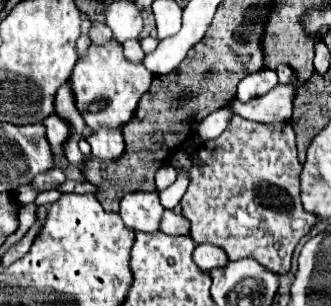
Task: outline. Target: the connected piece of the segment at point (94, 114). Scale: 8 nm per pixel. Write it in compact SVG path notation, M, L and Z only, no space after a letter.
M110 40L108 44L102 46L90 44L86 54L78 58L74 72L70 76L70 88L74 94L76 108L90 130L96 130L100 126L122 128L122 124L126 124L132 118L142 94L148 92L152 78L154 74L148 72L142 64L134 64L126 60L122 52L122 44Z

